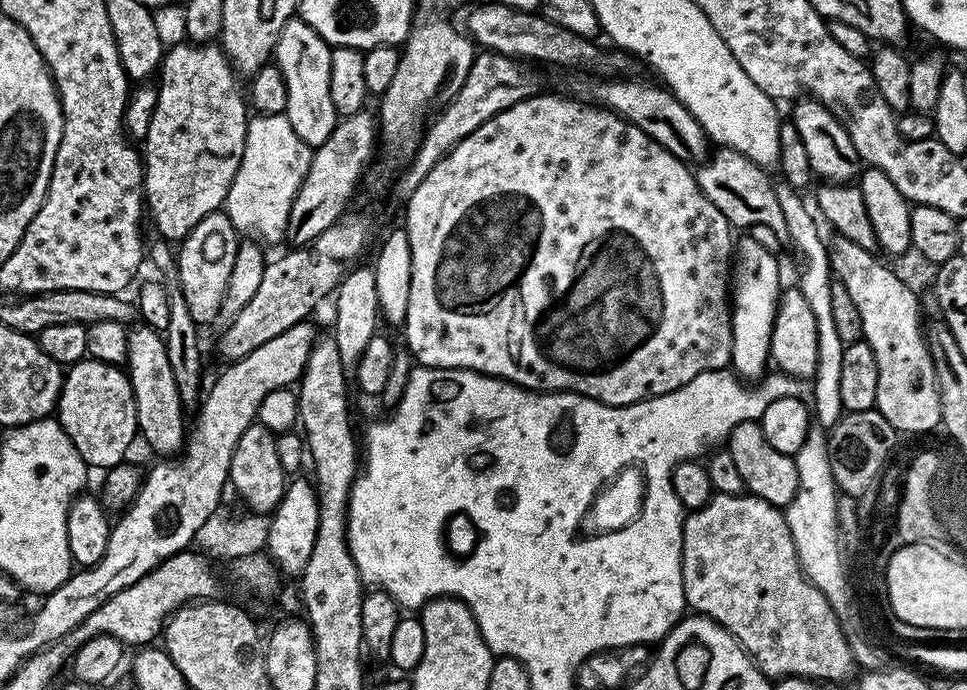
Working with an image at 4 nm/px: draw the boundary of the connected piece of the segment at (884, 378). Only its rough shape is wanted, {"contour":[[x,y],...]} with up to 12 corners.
{"contour":[[837,235],[833,277],[878,362],[875,409],[897,433],[939,429],[917,293]]}

